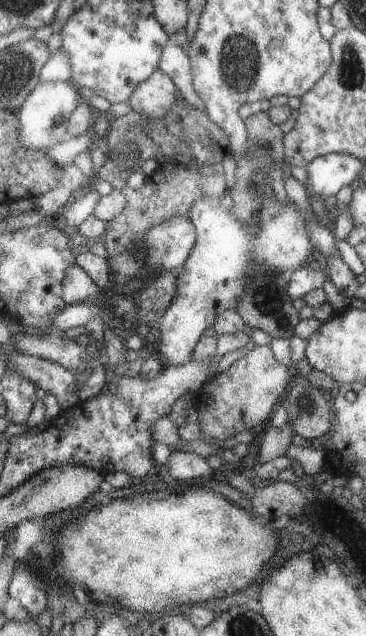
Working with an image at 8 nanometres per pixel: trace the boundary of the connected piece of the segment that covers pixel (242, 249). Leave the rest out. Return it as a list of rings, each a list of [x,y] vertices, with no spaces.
[[[224,192],[215,199],[197,199],[185,215],[193,224],[196,239],[178,272],[171,303],[156,324],[160,365],[183,365],[191,360],[197,339],[209,332],[216,315],[235,309],[243,293],[243,279],[255,263],[265,263],[269,271],[289,271],[314,257],[305,219],[287,198],[280,203],[274,196],[269,197],[261,205],[258,227],[244,227],[229,213],[229,207],[231,199]]]

